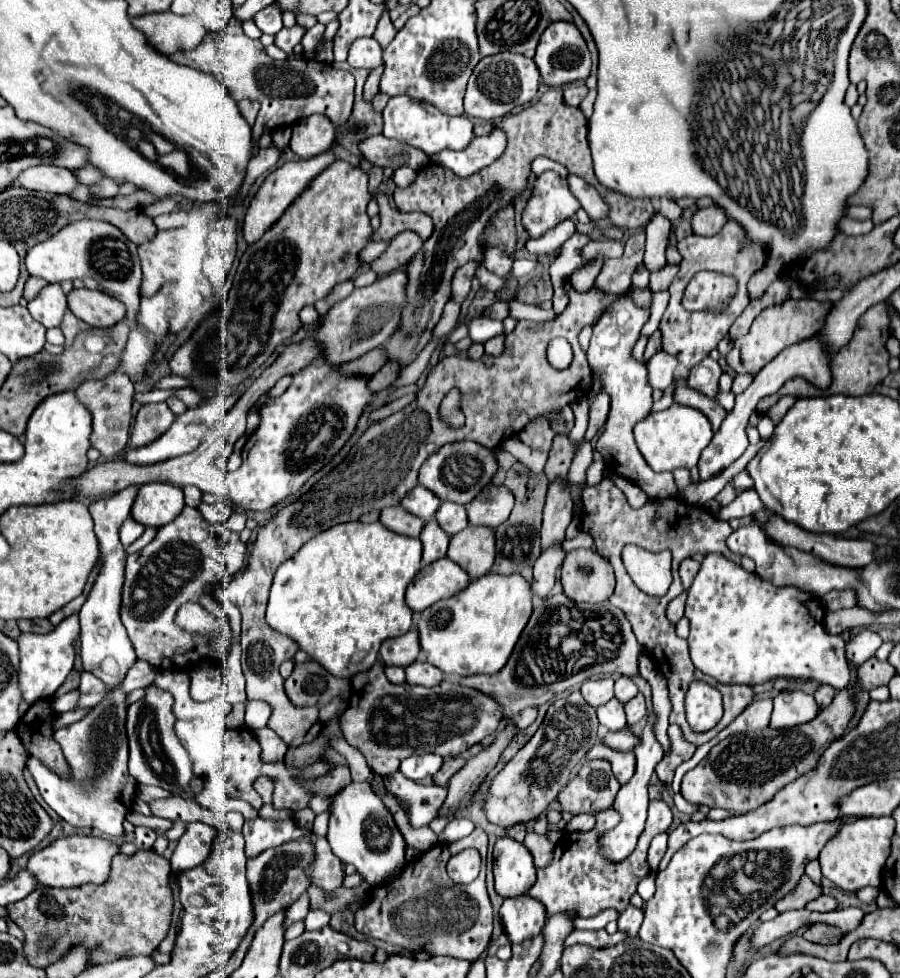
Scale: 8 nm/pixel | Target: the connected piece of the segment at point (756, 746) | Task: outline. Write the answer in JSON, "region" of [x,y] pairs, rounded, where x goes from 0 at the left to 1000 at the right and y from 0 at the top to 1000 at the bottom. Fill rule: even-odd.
{"region":[[[929,710],[927,718],[920,724],[913,724],[900,740],[873,746],[860,746],[853,742],[844,748],[809,753],[798,763],[793,763],[771,787],[762,789],[758,798],[758,814],[767,822],[800,824],[818,832],[840,828],[853,820],[862,808],[902,787],[913,769],[938,751],[942,736],[949,730],[944,712],[947,710]],[[916,736],[922,736],[922,742]]]}

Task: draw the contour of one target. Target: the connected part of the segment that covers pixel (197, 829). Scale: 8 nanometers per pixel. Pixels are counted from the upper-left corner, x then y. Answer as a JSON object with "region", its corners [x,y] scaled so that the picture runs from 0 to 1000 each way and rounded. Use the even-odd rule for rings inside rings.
{"region":[[[211,843],[198,859],[198,865],[189,877],[191,892],[198,894],[202,890],[222,885],[233,873],[240,851],[240,847],[231,847],[229,843]]]}

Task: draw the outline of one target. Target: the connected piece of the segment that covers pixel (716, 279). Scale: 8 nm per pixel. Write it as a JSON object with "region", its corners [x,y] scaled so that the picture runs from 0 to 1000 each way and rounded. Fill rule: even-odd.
{"region":[[[776,278],[762,292],[758,313],[762,317],[800,317],[816,303],[819,287],[798,278]]]}

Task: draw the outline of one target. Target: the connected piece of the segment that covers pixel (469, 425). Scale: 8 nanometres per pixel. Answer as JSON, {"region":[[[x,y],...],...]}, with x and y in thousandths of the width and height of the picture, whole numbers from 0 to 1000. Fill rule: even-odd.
{"region":[[[629,290],[629,299],[633,301],[633,311],[618,327],[604,331],[578,327],[573,337],[562,346],[562,360],[551,364],[544,374],[540,374],[538,366],[522,368],[500,364],[489,368],[484,376],[478,378],[473,393],[462,403],[460,411],[456,411],[449,419],[422,431],[416,431],[391,454],[380,474],[358,487],[340,505],[336,505],[327,515],[316,517],[300,534],[296,534],[287,542],[282,560],[276,569],[276,579],[267,589],[258,591],[251,601],[251,611],[269,628],[267,661],[276,714],[293,716],[300,720],[302,732],[298,736],[298,744],[302,744],[320,763],[338,761],[340,753],[342,757],[349,757],[356,751],[358,740],[353,736],[353,724],[329,724],[320,716],[313,701],[316,695],[309,689],[311,679],[327,673],[327,669],[331,667],[331,658],[324,652],[302,644],[293,634],[298,605],[307,581],[324,571],[344,550],[349,550],[360,540],[398,532],[402,526],[413,521],[442,517],[444,511],[464,495],[464,479],[493,454],[527,450],[549,460],[556,450],[571,446],[598,425],[613,423],[613,427],[622,431],[620,419],[649,403],[649,395],[658,395],[658,378],[653,374],[651,362],[642,352],[642,342],[651,331],[662,331],[671,315],[676,315],[676,311],[684,307],[684,303],[676,303],[662,294],[651,301],[642,301],[633,294],[633,290]],[[618,344],[627,344],[638,358],[638,370],[629,380],[616,378],[607,368],[607,354]],[[502,397],[511,399],[511,419],[518,423],[516,438],[502,438],[489,425],[489,411]]]}

